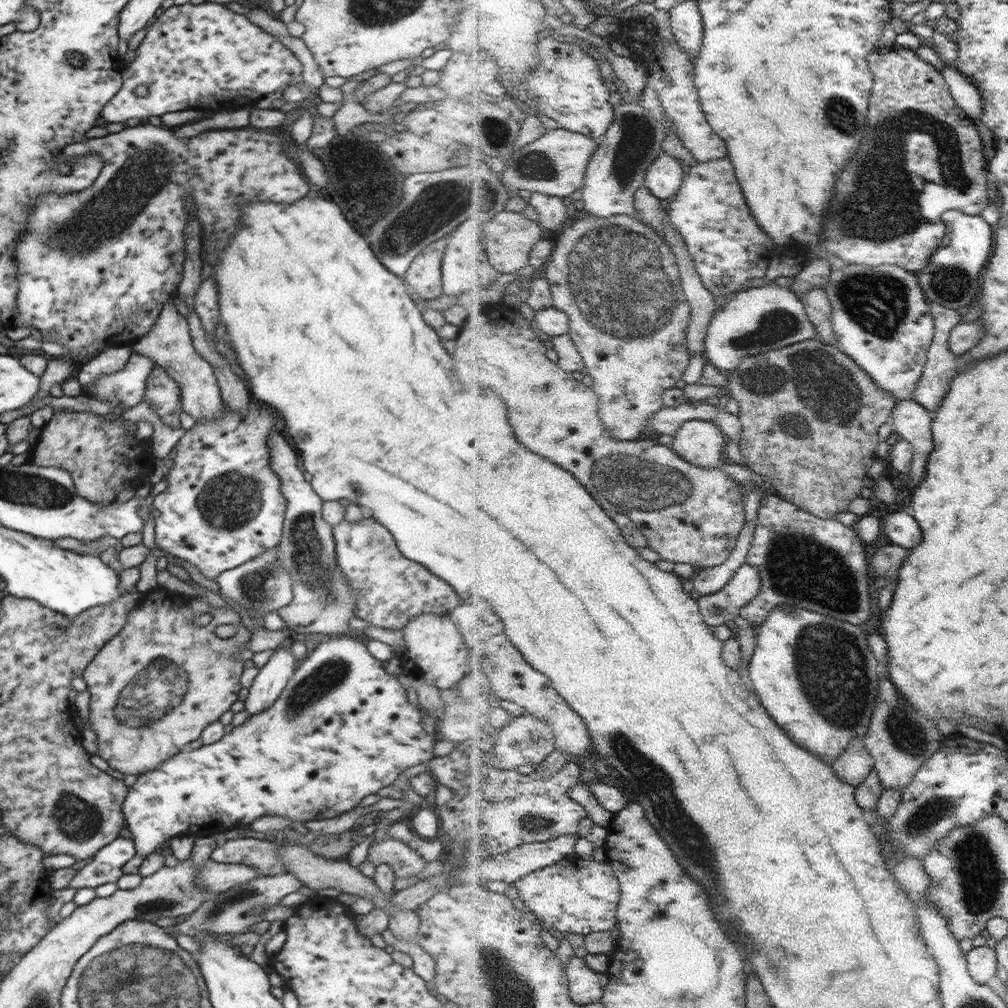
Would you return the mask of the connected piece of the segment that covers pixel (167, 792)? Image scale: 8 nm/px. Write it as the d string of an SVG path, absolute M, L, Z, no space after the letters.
M349 635L331 637L327 642L318 644L311 652L308 650L306 658L297 662L294 674L268 711L250 717L242 726L238 726L217 742L203 745L193 752L180 752L168 758L157 770L142 774L137 783L128 788L122 812L125 826L132 833L135 855L146 859L150 854L159 852L172 837L192 833L207 824L229 830L238 828L243 823L248 826L260 816L286 816L302 823L320 818L334 818L334 814L344 813L357 806L368 794L376 794L378 790L392 785L402 771L434 758L433 747L436 740L423 730L421 714L420 707L410 705L407 691L397 676L388 674L380 661L370 655L364 643L354 640Z

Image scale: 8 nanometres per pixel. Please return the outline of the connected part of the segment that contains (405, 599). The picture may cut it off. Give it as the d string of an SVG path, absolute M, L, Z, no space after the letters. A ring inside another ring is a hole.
M365 513L364 518L355 522L344 519L333 527L334 542L336 543L336 561L346 577L346 581L356 589L356 616L373 625L388 629L403 629L412 618L419 614L448 614L462 604L457 592L441 578L432 574L422 564L406 558L398 549L392 533L376 521L374 517Z

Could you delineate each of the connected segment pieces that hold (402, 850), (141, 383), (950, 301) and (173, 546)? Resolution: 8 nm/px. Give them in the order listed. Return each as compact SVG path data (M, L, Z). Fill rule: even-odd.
M391 837L370 845L366 861L372 862L375 866L389 863L395 876L400 878L419 876L427 863L416 850Z
M133 352L124 368L94 379L85 387L85 394L110 402L116 413L140 404L146 394L146 380L155 367L150 358L141 355Z
M946 210L942 220L952 228L949 230L950 242L936 250L929 264L918 274L918 281L930 302L958 310L972 306L980 295L981 274L993 251L994 227L988 225L982 216L964 214L962 210Z
M251 398L250 405L242 411L236 411L224 404L224 417L216 419L216 422L210 419L202 419L198 421L191 429L188 429L182 438L176 443L176 457L164 483L155 491L154 502L150 507L151 511L156 510L158 516L155 517L155 543L160 550L166 552L167 555L177 556L185 560L188 564L193 564L199 571L210 580L216 580L218 575L226 570L230 570L235 566L240 566L256 556L260 556L262 552L277 547L280 544L284 518L286 514L287 501L280 491L280 477L270 469L270 447L268 447L268 434L272 432L272 426L276 424L276 416L272 414L270 405L267 408L260 406L258 400Z

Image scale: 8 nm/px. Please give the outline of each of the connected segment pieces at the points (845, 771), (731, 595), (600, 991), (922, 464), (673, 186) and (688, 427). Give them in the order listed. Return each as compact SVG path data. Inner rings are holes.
M857 739L834 764L837 776L855 787L866 782L877 767L877 760L862 739Z
M746 563L720 592L701 595L701 611L710 626L722 626L742 616L742 609L760 596L764 585L758 566Z
M574 955L567 962L570 990L573 999L582 1005L596 1004L605 997L605 986L600 972L588 966L585 957Z
M914 399L899 401L893 414L895 436L906 438L914 445L914 466L911 473L916 485L926 475L928 455L934 449L931 418L928 410Z
M664 152L650 167L646 185L658 198L672 198L682 189L687 173L683 161Z
M696 419L682 426L672 446L688 462L702 468L716 468L724 464L722 454L727 443L728 436L721 423Z

